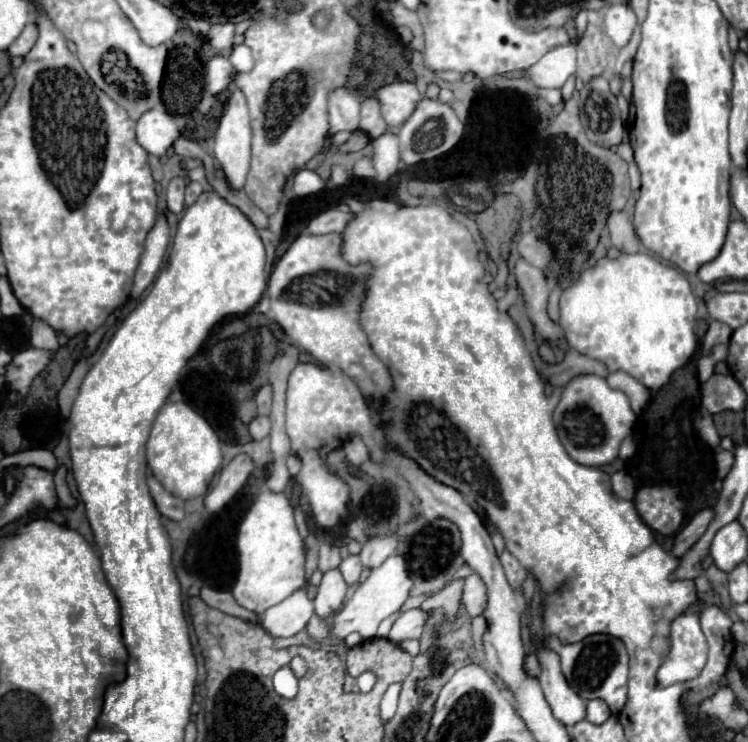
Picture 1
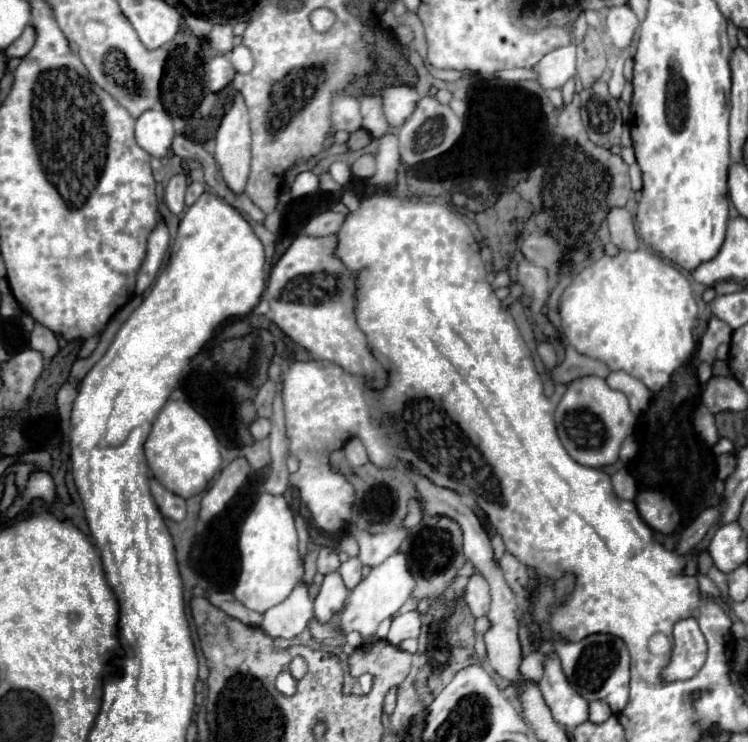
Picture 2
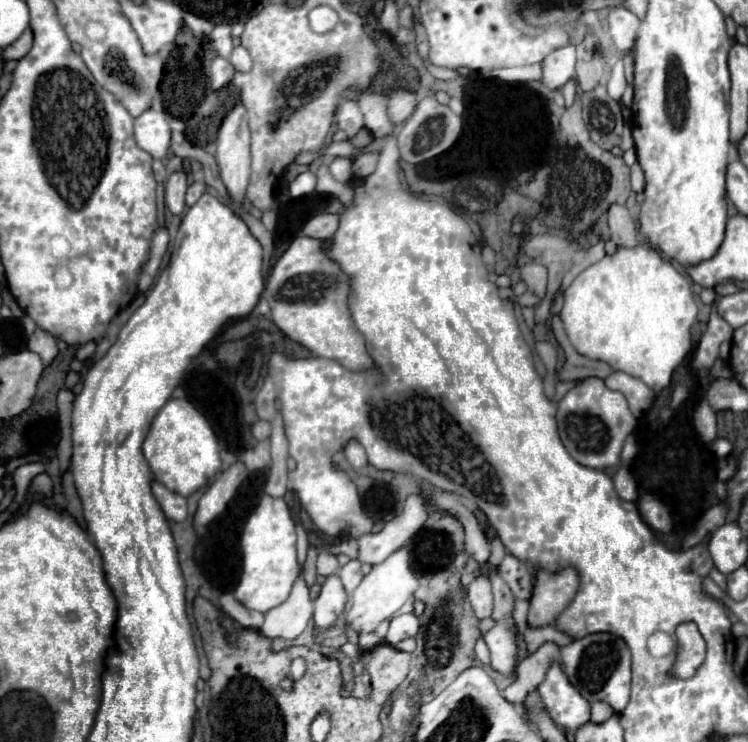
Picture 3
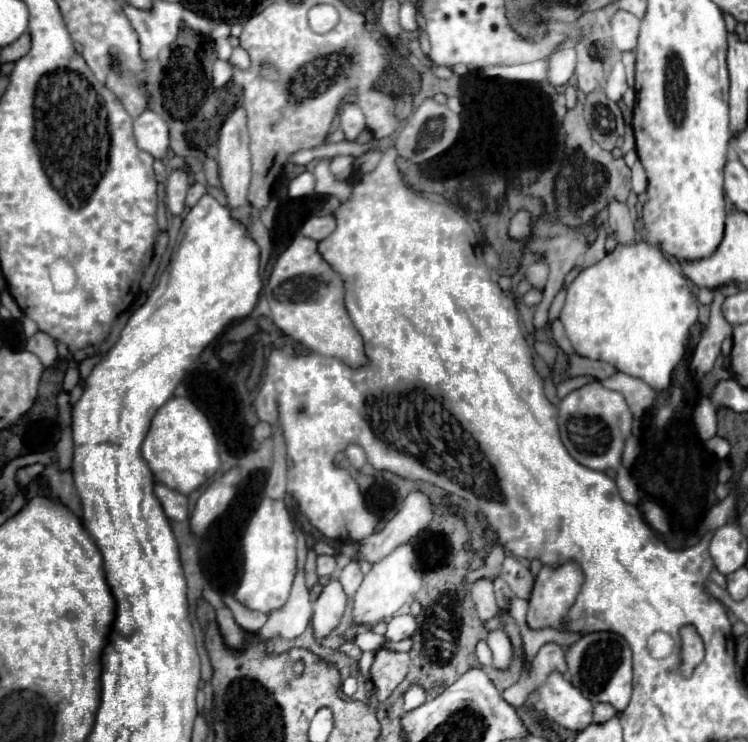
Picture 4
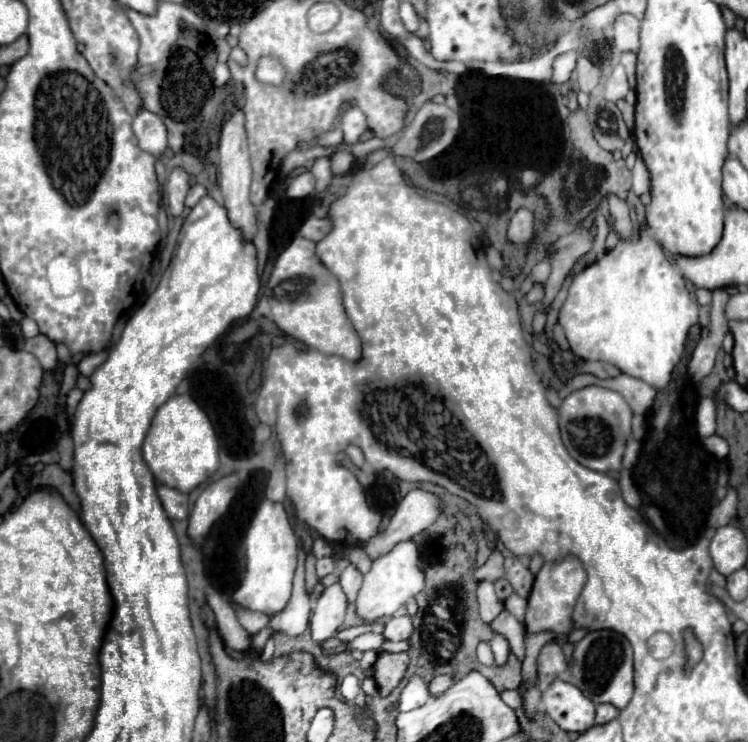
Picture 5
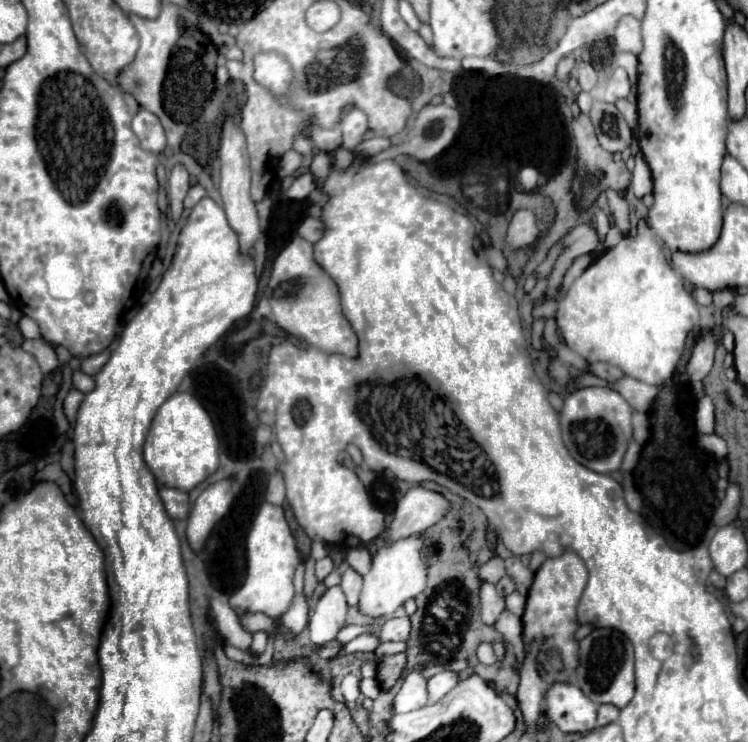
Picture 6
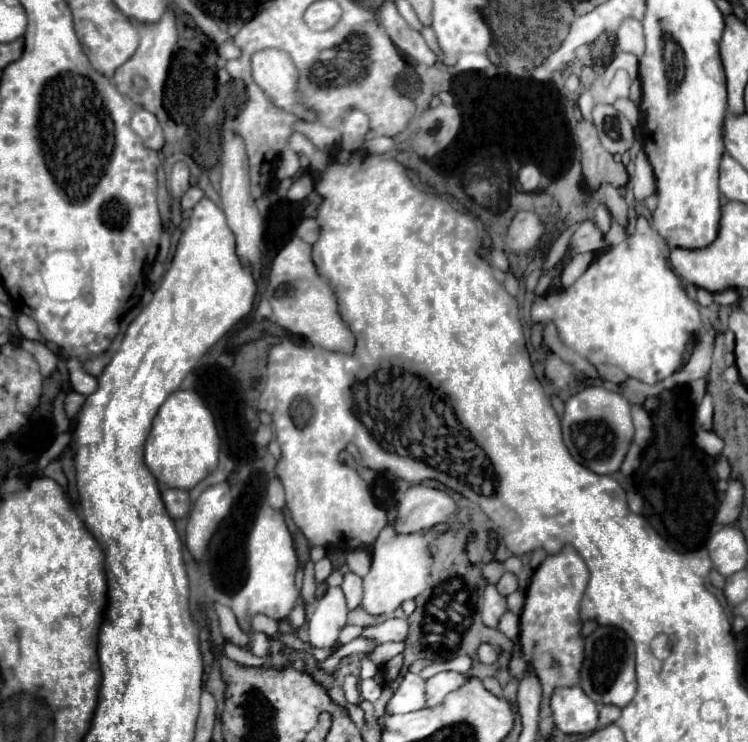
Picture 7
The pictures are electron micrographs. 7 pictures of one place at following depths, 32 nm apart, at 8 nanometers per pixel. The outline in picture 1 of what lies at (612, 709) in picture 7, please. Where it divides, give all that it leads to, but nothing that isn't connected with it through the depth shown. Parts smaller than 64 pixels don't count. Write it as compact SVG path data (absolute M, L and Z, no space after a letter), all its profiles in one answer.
M588 700L586 704L586 720L592 724L602 724L610 718L610 708L604 700Z

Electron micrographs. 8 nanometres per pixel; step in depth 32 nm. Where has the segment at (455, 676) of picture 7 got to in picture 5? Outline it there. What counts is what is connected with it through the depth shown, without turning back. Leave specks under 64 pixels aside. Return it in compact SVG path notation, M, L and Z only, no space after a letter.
M438 674L432 678L432 682L428 684L428 690L430 690L430 696L432 698L438 698L442 696L450 686L454 684L454 678L450 674Z

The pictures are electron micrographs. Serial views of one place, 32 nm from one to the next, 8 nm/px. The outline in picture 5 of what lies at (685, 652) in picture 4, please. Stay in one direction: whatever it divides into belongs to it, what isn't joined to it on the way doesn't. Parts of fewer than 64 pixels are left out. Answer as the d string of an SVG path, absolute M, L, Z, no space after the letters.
M686 632L686 652L688 652L688 666L696 664L702 658L702 648L690 632Z

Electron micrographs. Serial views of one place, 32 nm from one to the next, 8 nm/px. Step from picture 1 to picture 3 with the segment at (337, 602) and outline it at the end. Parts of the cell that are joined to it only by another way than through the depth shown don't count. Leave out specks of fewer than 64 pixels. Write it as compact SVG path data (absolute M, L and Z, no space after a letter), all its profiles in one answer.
M328 576L322 584L322 592L314 602L314 626L320 632L326 632L336 624L336 618L346 608L348 594L344 592L344 586L338 576Z

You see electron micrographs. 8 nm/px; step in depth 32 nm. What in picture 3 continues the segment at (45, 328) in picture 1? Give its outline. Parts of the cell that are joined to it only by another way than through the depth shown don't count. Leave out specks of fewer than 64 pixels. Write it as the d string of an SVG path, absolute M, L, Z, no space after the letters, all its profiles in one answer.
M36 330L36 332L30 336L30 340L28 340L28 350L30 350L30 352L36 352L36 354L44 360L44 364L48 366L48 364L52 364L52 360L54 360L56 354L58 354L56 338L50 336L50 334L44 332L44 330Z

